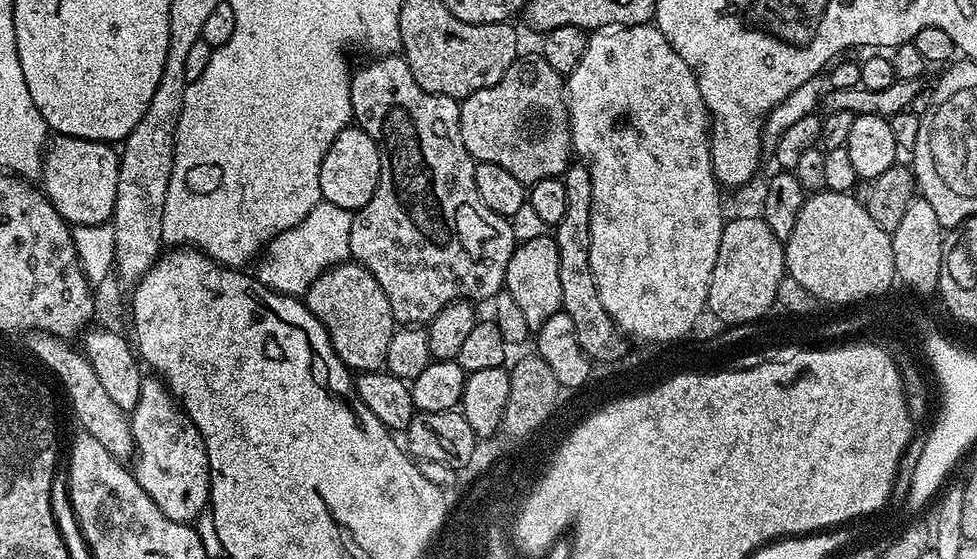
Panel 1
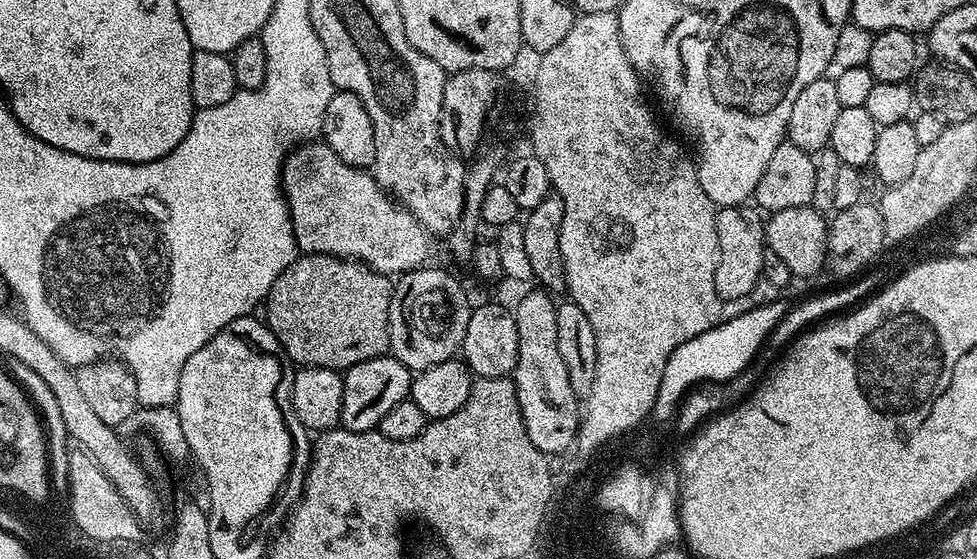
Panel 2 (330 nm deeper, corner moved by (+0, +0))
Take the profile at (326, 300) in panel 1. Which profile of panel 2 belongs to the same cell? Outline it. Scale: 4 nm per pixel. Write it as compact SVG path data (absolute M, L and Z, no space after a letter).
M300 254L294 263L282 270L282 274L278 274L274 286L268 291L266 323L278 338L283 355L289 361L292 359L293 365L346 370L389 351L388 319L393 287L393 281L385 273L375 272L358 260L326 254Z

